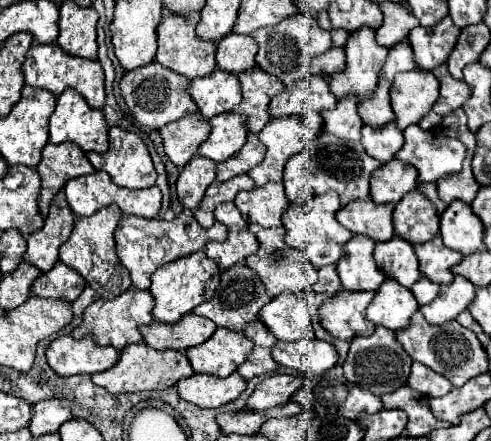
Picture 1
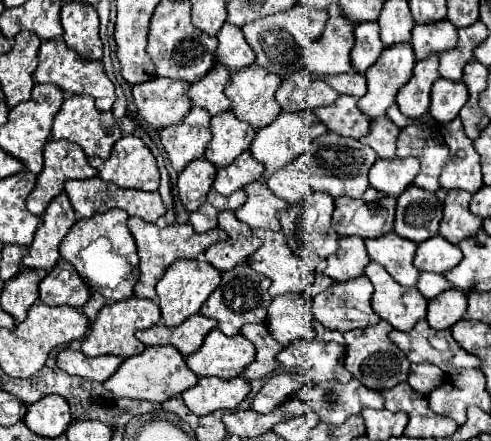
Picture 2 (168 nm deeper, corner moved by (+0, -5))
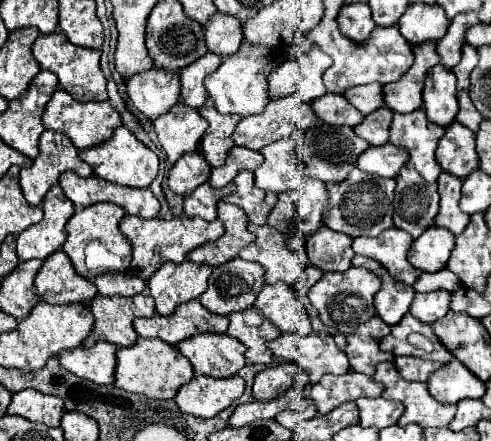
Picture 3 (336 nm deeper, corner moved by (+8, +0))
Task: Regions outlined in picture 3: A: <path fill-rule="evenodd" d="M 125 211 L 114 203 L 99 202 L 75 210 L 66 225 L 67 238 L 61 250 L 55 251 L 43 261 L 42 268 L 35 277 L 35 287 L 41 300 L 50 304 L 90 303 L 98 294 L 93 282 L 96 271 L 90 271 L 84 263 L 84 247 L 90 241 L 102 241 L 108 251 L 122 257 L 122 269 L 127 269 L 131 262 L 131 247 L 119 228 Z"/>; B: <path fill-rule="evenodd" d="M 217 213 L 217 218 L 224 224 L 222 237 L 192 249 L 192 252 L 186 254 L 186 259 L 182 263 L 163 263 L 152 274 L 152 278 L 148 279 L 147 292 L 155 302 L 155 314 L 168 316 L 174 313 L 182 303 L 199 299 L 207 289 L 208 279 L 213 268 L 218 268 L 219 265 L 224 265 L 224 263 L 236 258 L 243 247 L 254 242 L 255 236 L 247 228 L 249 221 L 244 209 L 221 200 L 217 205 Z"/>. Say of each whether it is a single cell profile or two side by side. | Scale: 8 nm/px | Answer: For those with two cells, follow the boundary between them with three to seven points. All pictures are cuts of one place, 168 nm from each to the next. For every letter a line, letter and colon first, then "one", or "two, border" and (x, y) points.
A: two, border (61, 249), (69, 258), (73, 268), (81, 276), (92, 280)
B: two, border (186, 259), (188, 258), (193, 262), (200, 262), (213, 267)

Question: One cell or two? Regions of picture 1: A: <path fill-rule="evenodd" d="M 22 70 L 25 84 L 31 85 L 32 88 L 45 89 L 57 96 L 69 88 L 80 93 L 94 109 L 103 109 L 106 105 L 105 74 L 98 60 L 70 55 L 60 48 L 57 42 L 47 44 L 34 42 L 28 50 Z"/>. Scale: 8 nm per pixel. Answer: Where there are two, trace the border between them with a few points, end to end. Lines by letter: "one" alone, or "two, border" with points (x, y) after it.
A: one

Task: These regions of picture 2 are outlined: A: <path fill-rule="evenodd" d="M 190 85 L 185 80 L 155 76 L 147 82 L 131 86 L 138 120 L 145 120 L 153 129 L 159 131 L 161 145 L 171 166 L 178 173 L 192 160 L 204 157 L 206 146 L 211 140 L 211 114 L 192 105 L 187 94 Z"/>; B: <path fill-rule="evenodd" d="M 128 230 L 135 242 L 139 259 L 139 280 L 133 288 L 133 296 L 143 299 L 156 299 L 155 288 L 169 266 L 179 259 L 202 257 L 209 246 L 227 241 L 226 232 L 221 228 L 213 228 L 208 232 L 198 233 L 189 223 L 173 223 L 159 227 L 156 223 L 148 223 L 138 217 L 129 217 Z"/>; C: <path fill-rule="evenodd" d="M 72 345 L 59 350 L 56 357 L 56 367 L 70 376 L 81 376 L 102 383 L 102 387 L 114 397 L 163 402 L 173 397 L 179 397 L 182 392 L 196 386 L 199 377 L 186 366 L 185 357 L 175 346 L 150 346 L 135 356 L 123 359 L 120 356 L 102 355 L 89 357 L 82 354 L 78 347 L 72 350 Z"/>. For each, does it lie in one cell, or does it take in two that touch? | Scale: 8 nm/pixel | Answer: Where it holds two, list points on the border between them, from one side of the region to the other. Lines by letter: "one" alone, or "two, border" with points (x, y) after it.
A: two, border (192, 105), (179, 123), (163, 127), (159, 131)
B: one
C: two, border (124, 359), (115, 372), (102, 383)

